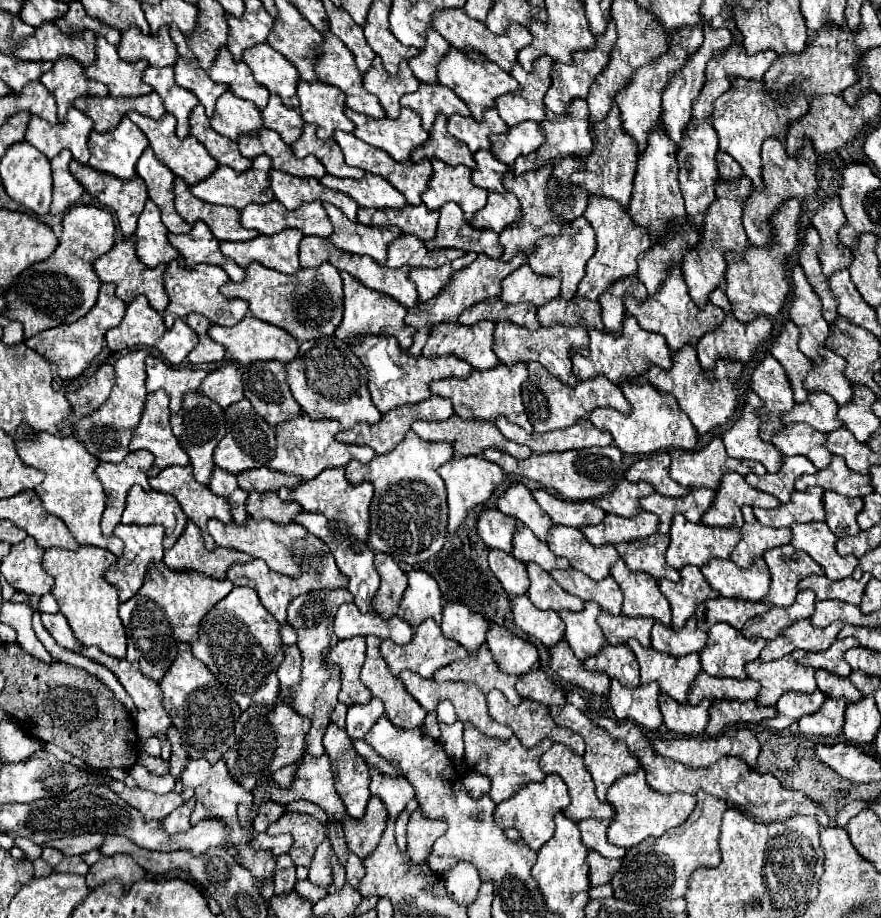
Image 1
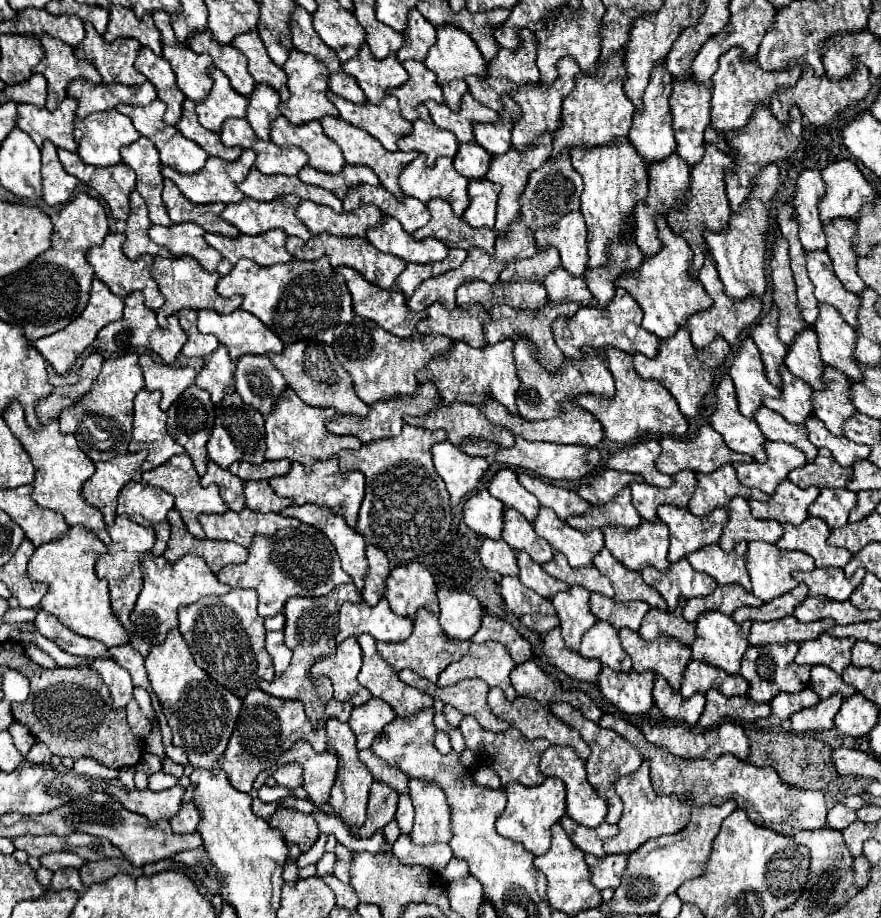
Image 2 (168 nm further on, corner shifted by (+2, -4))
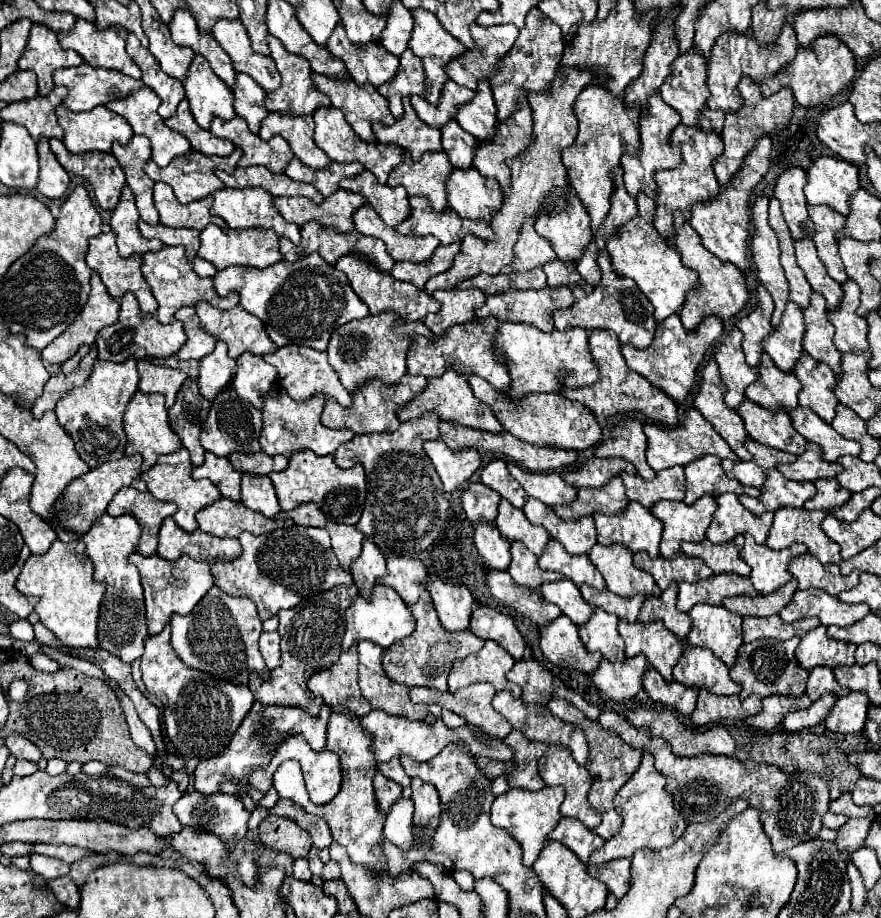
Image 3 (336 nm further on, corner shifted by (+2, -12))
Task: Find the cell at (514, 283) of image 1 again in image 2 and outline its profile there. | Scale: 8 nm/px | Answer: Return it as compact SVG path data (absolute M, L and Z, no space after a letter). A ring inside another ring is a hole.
M548 245L544 249L538 249L530 259L508 263L500 273L500 279L502 281L508 281L508 279L542 279L544 281L548 271L556 269L558 265L560 265L560 257L556 247Z

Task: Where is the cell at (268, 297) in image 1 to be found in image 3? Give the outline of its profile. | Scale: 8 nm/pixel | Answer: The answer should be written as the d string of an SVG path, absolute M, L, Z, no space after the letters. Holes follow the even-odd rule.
M318 253L294 263L280 261L266 269L228 267L214 277L214 289L220 297L236 291L240 295L240 305L264 323L268 337L278 347L296 343L326 351L328 339L336 327L368 315L368 307L356 297L346 275L328 265Z

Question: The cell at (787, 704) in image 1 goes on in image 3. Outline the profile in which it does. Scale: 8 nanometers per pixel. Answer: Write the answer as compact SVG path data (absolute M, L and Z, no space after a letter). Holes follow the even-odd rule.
M772 695L762 699L762 711L758 715L752 715L746 719L746 725L756 727L756 729L764 729L764 731L772 731L778 723L782 723L784 715L788 711L798 711L804 707L810 707L812 701L808 695L800 695L800 697L782 697L782 695Z

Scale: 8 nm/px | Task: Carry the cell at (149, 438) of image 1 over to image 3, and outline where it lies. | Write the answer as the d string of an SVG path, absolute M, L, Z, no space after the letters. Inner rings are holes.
M142 391L134 393L132 401L128 403L128 407L124 411L124 431L128 437L126 455L140 453L144 457L142 471L148 471L158 461L160 455L168 455L182 447L180 439L172 433L172 429L168 425L168 413L164 409L164 395L160 395L160 393L154 393L154 395L146 395Z

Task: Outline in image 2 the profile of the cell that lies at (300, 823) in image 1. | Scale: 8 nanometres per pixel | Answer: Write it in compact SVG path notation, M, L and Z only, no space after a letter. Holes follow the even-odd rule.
M280 805L268 823L274 829L280 829L284 835L284 841L298 845L302 853L308 851L318 839L318 825L314 817L296 809L286 809Z

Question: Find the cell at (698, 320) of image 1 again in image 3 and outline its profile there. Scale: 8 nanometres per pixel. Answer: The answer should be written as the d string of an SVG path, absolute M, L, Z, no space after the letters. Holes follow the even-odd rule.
M640 193L636 197L636 203L638 203L638 217L632 219L630 223L626 223L620 229L620 235L608 239L606 251L612 259L612 269L616 269L616 275L630 277L636 281L640 291L654 305L656 323L662 323L668 315L680 313L680 309L688 297L688 291L694 291L696 287L700 287L700 281L698 281L696 271L684 267L680 261L680 253L676 249L668 247L668 243L664 243L660 233L654 229L654 225L652 225L652 219L656 215L654 199Z

